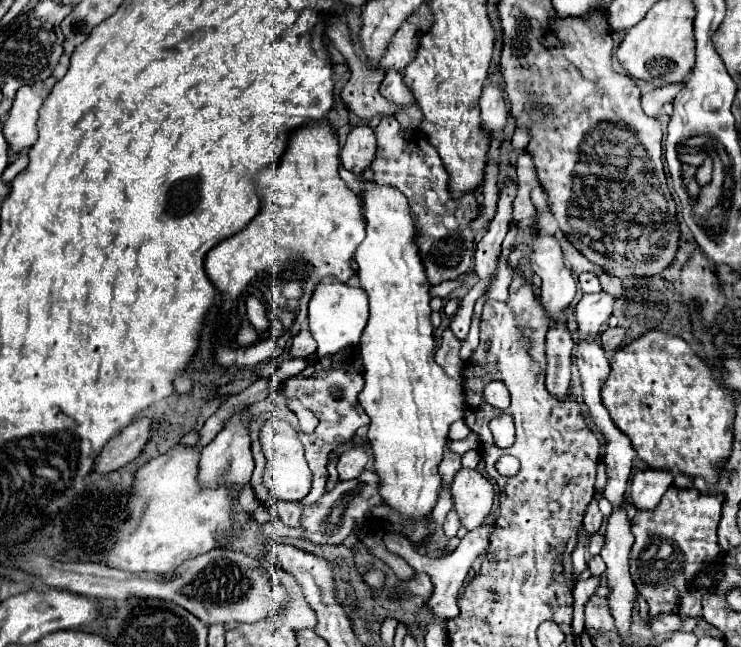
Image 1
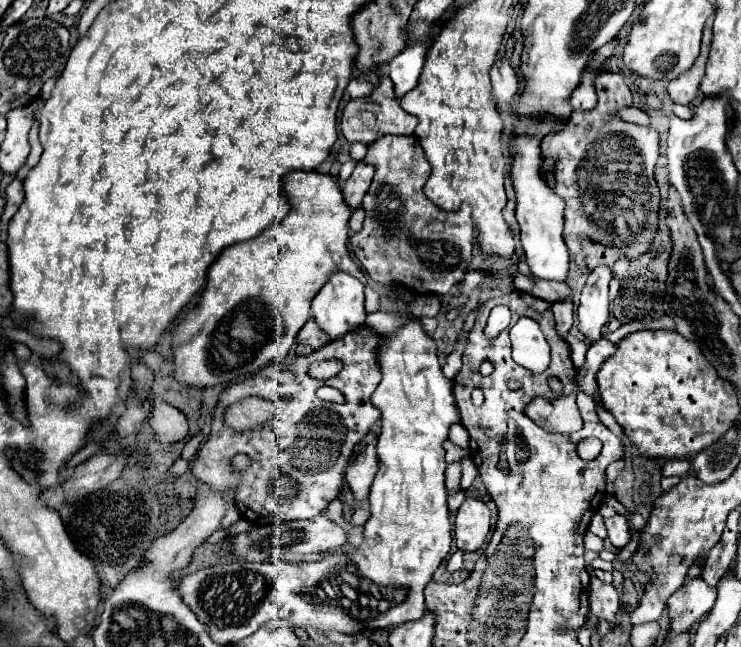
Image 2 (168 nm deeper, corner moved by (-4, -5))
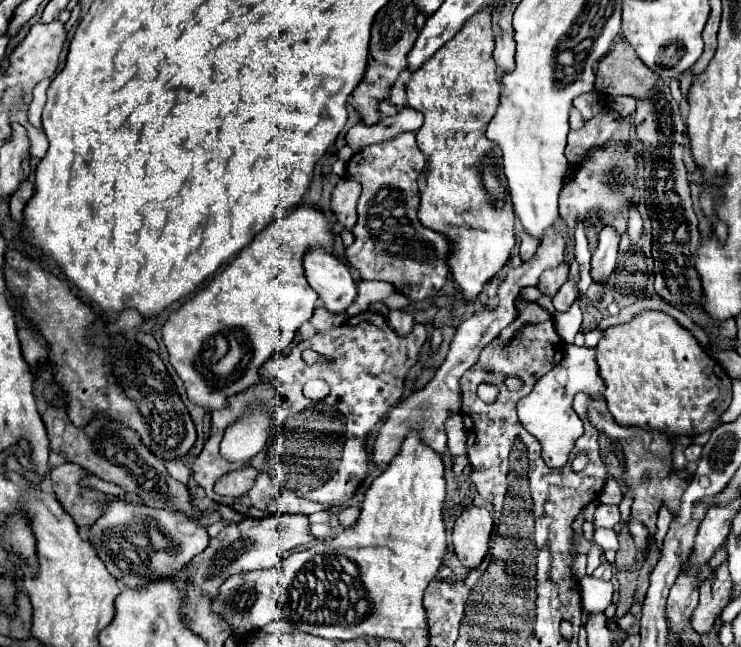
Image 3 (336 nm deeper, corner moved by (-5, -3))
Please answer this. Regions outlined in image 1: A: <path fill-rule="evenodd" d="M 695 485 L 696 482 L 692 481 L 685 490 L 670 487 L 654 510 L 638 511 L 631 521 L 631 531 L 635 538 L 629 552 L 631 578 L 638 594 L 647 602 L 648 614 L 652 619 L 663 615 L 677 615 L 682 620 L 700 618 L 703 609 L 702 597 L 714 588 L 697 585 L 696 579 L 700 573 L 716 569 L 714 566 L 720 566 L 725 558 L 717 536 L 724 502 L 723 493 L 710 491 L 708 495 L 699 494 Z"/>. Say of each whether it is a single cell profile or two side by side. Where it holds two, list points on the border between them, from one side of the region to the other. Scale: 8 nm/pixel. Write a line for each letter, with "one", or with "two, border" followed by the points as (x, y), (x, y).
A: one

